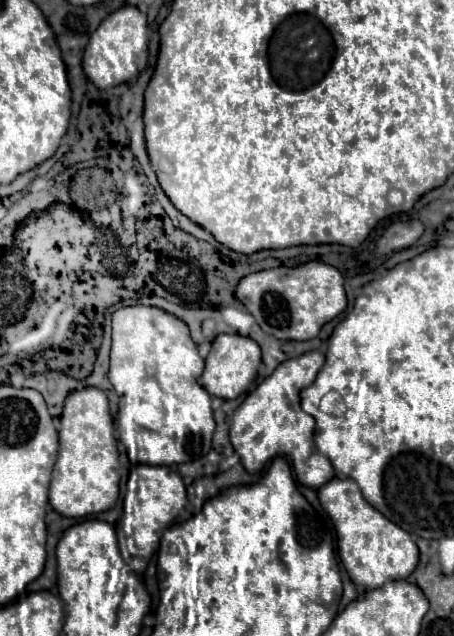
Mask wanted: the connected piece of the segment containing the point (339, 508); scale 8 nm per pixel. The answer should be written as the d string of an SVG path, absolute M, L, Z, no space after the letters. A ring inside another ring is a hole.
M333 478L319 488L319 502L333 520L337 530L339 558L355 586L367 590L383 586L387 580L405 580L419 564L419 548L411 536L387 520L379 510L363 500L359 486L353 480Z

